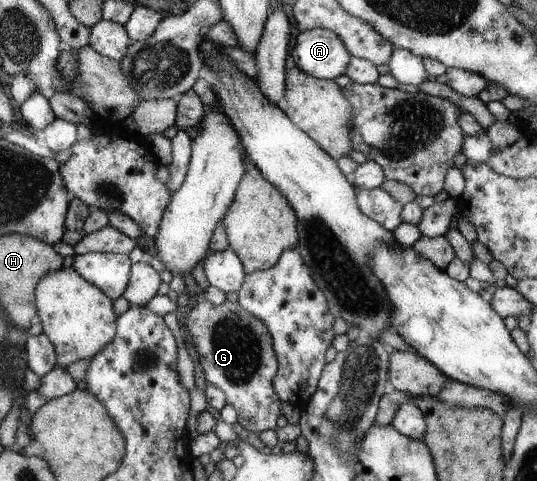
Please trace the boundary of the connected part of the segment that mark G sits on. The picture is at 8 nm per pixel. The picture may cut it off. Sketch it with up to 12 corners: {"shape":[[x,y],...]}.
{"shape":[[238,302],[186,326],[207,384],[254,433],[281,416],[272,337]]}

